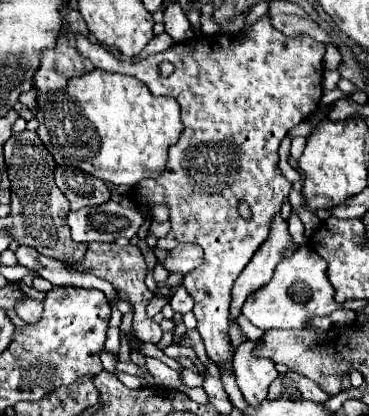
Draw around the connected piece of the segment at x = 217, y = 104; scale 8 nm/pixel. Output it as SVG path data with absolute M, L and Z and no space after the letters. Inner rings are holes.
M262 17L258 19L258 23L250 29L250 33L246 35L246 39L234 39L234 35L224 35L224 33L216 33L216 35L206 35L206 37L194 37L186 43L176 43L172 45L168 51L162 51L162 53L156 53L156 55L150 55L146 59L116 59L112 57L106 49L102 49L98 43L90 41L86 35L76 35L76 51L80 57L92 61L92 65L96 69L102 69L102 71L108 71L108 73L120 73L120 75L132 75L136 77L138 81L142 81L154 95L168 95L168 97L174 97L180 105L180 113L182 113L182 123L184 123L184 131L180 135L180 141L176 145L172 145L172 149L168 149L168 165L164 169L164 173L158 177L158 179L148 179L148 181L142 181L136 189L134 189L134 195L136 195L136 201L140 205L146 205L148 209L152 209L154 205L158 203L166 203L170 207L170 221L172 221L172 229L168 231L166 237L158 239L158 247L160 249L174 249L178 243L196 243L202 247L204 251L204 263L194 269L192 273L186 273L184 277L184 287L186 291L194 297L196 305L194 305L194 315L198 319L198 331L204 339L204 345L206 345L206 353L212 361L220 361L220 363L226 363L230 367L230 359L232 359L232 347L230 347L230 341L228 341L228 315L230 315L230 291L232 291L232 285L236 281L236 277L240 275L240 271L248 265L248 261L252 259L254 251L264 243L264 239L268 237L268 231L270 231L270 221L272 217L282 209L282 203L286 201L288 197L288 191L292 189L292 183L280 173L278 169L278 147L280 147L280 141L286 137L286 133L296 127L300 121L304 121L306 117L310 117L310 113L314 113L318 109L318 103L320 103L320 97L322 97L322 57L325 54L325 44L318 42L307 35L299 35L296 37L290 37L272 29L269 17ZM162 61L170 61L174 63L174 73L164 79L158 75L158 65ZM244 199L250 203L252 207L252 221L244 221L240 215L238 215L238 201Z

